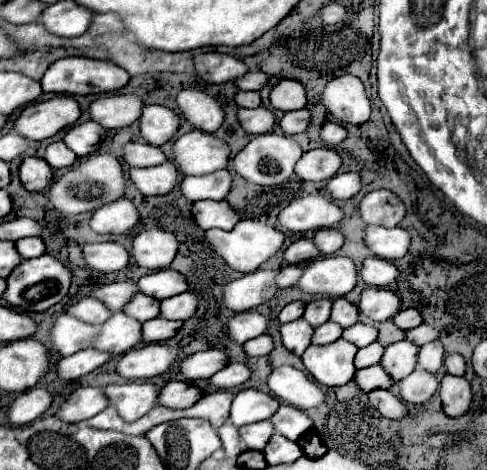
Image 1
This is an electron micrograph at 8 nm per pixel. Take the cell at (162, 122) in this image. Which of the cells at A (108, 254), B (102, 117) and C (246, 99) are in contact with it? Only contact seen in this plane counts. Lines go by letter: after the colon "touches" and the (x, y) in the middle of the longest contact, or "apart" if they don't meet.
A: apart
B: touches (141, 112)
C: apart

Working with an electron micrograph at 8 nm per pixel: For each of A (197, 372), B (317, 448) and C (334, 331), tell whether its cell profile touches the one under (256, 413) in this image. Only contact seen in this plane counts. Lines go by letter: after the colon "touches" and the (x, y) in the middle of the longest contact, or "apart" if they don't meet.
A: apart
B: apart
C: apart

